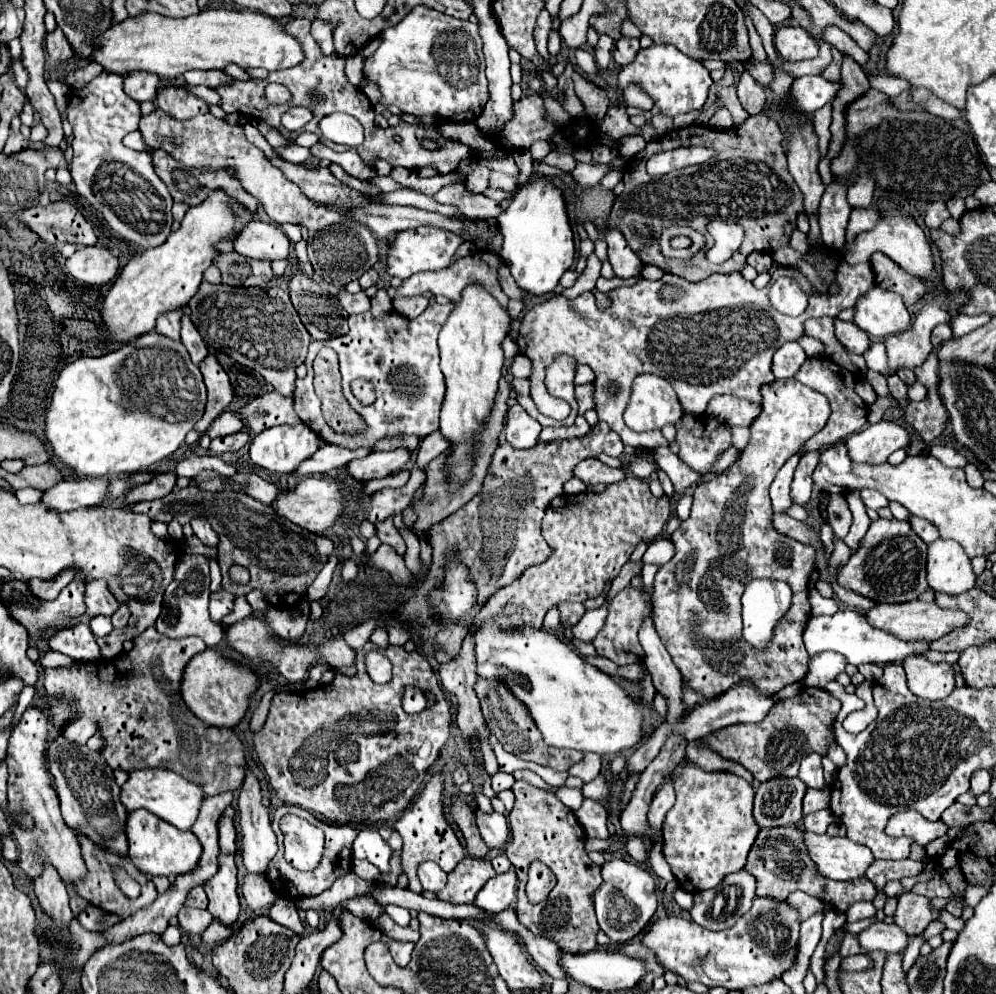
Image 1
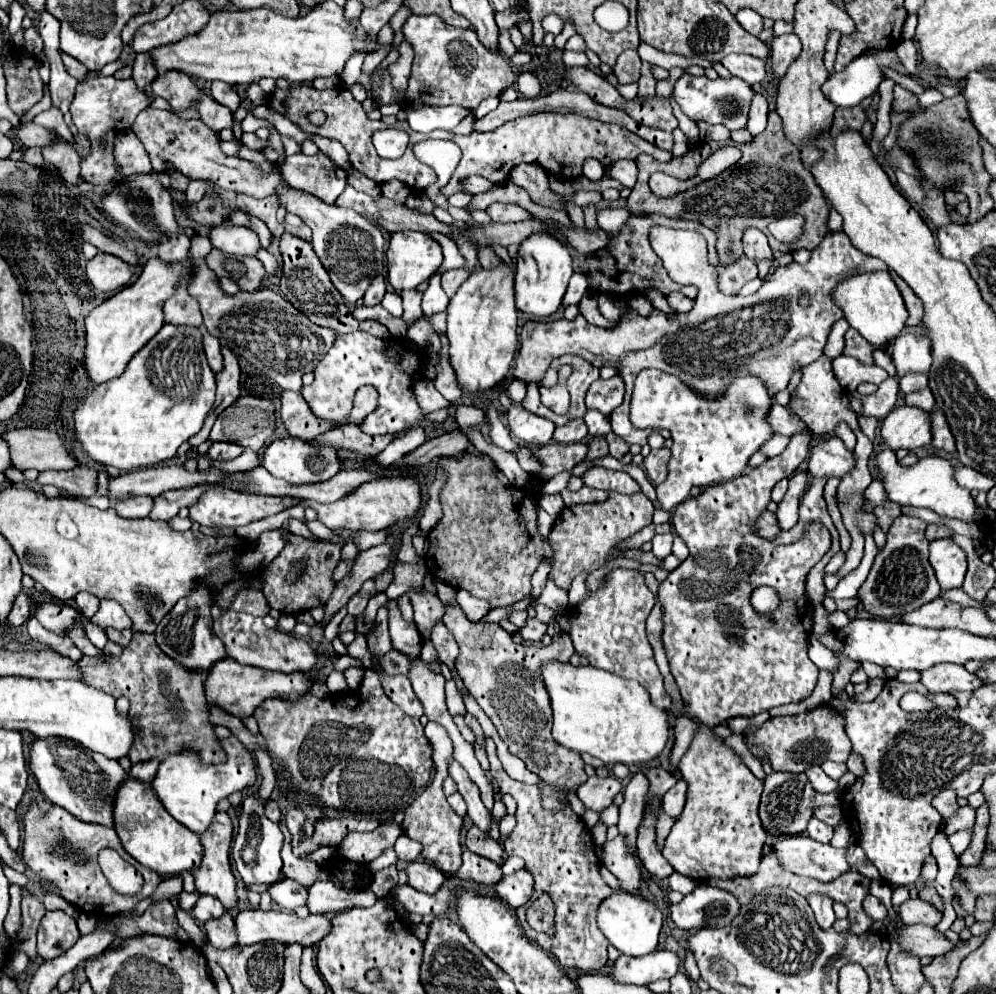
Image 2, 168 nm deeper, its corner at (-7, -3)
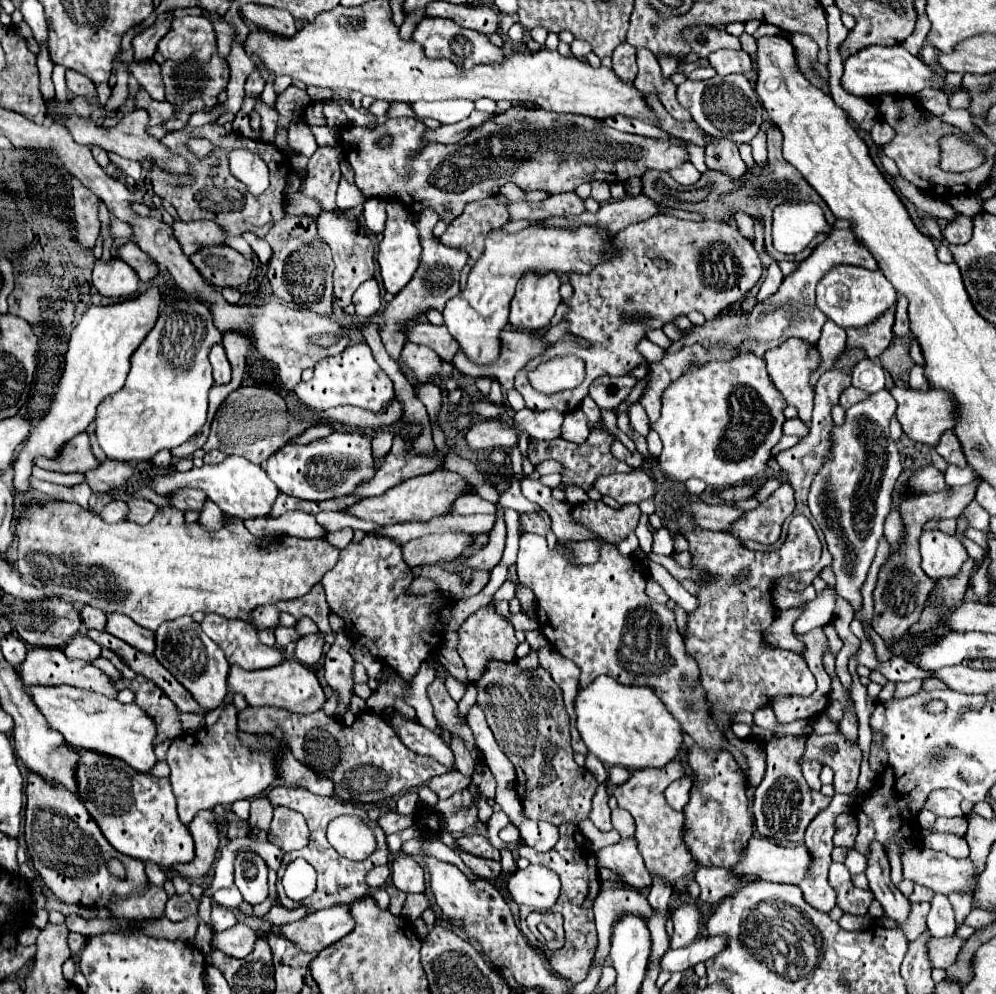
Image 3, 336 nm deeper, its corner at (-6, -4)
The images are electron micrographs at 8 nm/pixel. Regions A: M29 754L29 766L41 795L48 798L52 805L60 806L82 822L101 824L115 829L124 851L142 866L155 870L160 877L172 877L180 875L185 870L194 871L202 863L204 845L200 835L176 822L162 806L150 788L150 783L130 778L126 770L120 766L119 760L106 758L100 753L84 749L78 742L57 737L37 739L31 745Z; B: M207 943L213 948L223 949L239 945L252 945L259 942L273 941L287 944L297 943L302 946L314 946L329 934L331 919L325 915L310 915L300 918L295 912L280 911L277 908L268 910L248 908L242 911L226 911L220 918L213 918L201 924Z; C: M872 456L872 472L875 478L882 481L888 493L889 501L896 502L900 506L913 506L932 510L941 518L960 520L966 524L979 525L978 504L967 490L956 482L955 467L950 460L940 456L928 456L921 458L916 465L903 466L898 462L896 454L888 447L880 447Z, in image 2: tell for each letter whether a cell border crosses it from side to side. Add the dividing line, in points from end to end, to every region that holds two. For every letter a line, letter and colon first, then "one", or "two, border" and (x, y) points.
A: two, border (129, 777), (115, 793), (113, 806), (114, 828)
B: two, border (234, 914), (234, 930), (237, 943)
C: one

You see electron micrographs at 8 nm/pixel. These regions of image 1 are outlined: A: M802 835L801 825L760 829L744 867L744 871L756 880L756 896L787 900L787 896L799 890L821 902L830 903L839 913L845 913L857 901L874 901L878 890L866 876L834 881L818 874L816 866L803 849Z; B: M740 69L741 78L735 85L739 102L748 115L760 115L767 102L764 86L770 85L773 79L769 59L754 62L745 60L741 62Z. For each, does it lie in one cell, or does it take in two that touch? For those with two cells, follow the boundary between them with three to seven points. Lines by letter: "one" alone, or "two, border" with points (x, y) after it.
A: one
B: two, border (741, 70), (746, 70), (763, 86)

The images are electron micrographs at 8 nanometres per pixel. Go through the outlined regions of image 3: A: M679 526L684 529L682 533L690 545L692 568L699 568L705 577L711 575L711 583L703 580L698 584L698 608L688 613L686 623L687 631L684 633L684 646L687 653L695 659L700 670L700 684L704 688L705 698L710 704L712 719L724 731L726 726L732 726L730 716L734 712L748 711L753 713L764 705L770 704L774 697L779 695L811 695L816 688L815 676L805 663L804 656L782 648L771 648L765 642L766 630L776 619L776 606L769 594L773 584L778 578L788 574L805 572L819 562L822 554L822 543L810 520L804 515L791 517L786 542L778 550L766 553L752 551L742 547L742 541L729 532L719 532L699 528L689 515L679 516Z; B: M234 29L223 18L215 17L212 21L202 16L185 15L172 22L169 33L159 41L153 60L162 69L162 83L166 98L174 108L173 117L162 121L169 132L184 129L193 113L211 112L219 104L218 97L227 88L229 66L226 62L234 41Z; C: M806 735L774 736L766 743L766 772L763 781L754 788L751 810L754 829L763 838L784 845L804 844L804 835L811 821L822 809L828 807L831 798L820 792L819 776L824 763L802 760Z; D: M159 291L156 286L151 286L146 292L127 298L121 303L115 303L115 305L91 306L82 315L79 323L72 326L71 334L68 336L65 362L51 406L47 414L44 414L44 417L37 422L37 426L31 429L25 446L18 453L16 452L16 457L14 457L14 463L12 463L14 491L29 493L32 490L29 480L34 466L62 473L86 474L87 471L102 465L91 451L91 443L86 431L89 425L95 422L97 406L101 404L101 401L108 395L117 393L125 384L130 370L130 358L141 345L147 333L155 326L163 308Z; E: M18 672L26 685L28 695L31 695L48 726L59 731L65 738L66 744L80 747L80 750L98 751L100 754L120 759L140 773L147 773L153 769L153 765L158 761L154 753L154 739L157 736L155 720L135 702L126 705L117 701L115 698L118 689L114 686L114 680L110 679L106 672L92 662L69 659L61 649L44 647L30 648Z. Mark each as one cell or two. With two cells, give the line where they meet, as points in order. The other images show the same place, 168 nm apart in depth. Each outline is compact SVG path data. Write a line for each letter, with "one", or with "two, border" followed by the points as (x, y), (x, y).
A: one
B: two, border (212, 23), (217, 51), (225, 60)
C: two, border (801, 759), (799, 767), (802, 777), (810, 788), (819, 792)
D: two, border (85, 432), (83, 431), (74, 436), (54, 458), (38, 457), (33, 462), (35, 465)
E: two, border (26, 686), (66, 684), (93, 690), (114, 699)

